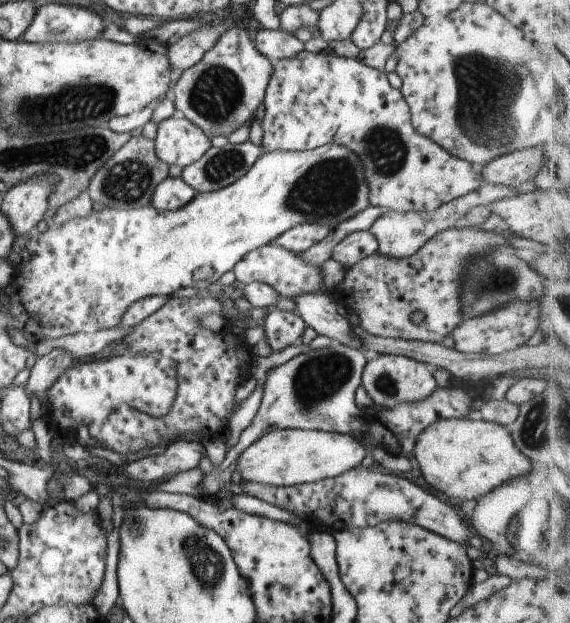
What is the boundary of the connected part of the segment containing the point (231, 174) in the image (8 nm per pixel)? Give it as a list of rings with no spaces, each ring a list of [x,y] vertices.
[[[249,141],[243,144],[226,144],[222,148],[211,147],[200,161],[186,166],[182,170],[181,180],[184,180],[196,193],[208,193],[223,190],[242,178],[261,156],[261,150]]]

